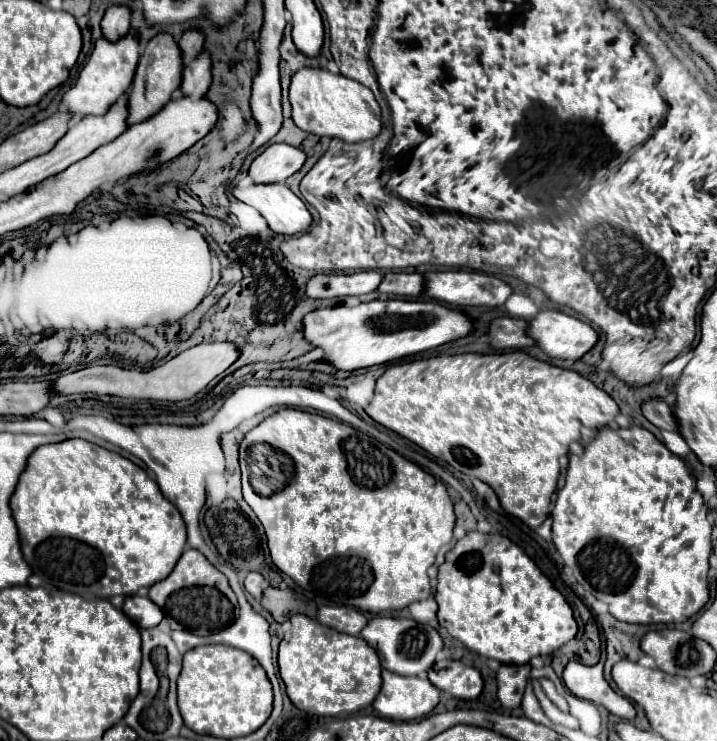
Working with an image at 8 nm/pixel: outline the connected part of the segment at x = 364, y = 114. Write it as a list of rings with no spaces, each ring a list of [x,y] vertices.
[[[301,67],[291,77],[289,101],[293,105],[293,121],[307,133],[321,137],[339,137],[347,143],[357,143],[375,137],[381,131],[381,109],[373,93],[343,75],[321,67]]]

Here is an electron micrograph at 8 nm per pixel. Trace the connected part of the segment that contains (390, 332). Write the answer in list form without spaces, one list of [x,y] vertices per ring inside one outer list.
[[[373,299],[355,307],[315,309],[303,317],[305,339],[323,349],[325,359],[341,371],[357,371],[371,365],[397,361],[427,349],[435,349],[453,339],[465,337],[473,329],[463,311],[449,309],[437,301],[413,299]]]

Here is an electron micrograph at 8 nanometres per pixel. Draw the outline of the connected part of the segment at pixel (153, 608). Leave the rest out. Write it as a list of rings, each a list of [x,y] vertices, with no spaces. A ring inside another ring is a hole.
[[[129,595],[125,597],[123,603],[123,613],[139,627],[139,629],[149,629],[157,627],[161,623],[161,609],[149,601],[149,597],[139,597],[139,595]]]

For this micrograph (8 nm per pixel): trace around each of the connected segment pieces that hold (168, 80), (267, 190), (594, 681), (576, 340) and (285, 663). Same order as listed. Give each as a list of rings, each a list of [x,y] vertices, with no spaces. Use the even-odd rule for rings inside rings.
[[[169,33],[155,35],[143,49],[135,81],[129,89],[129,125],[145,121],[173,97],[173,93],[181,87],[181,71],[183,71],[183,55],[177,39]]]
[[[265,183],[249,187],[231,187],[231,195],[253,205],[267,221],[269,229],[283,235],[295,235],[313,223],[305,203],[285,183]]]
[[[569,661],[563,671],[563,681],[567,689],[577,697],[587,697],[595,705],[603,705],[609,713],[621,717],[621,719],[635,719],[635,707],[633,703],[615,693],[609,683],[603,677],[603,661],[597,665],[583,665],[577,661]]]
[[[541,309],[527,327],[549,357],[581,359],[597,343],[597,331],[589,323],[555,309]]]
[[[293,615],[291,629],[285,633],[279,645],[279,673],[287,687],[287,695],[293,705],[305,713],[317,716],[351,715],[361,710],[361,707],[373,703],[379,689],[382,687],[382,666],[377,653],[365,643],[363,637],[353,637],[339,633],[335,629],[323,627],[321,623],[309,619],[307,615]]]

